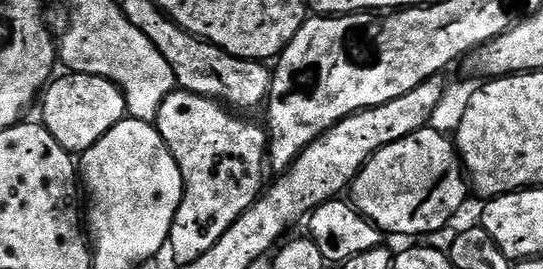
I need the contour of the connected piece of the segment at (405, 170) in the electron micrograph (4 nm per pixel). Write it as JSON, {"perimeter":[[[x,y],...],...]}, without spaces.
{"perimeter":[[[427,127],[404,139],[384,147],[364,166],[354,179],[352,204],[363,217],[377,225],[383,234],[399,233],[402,237],[422,237],[425,233],[438,233],[458,212],[466,201],[468,177],[455,142],[450,141],[434,127]]]}

